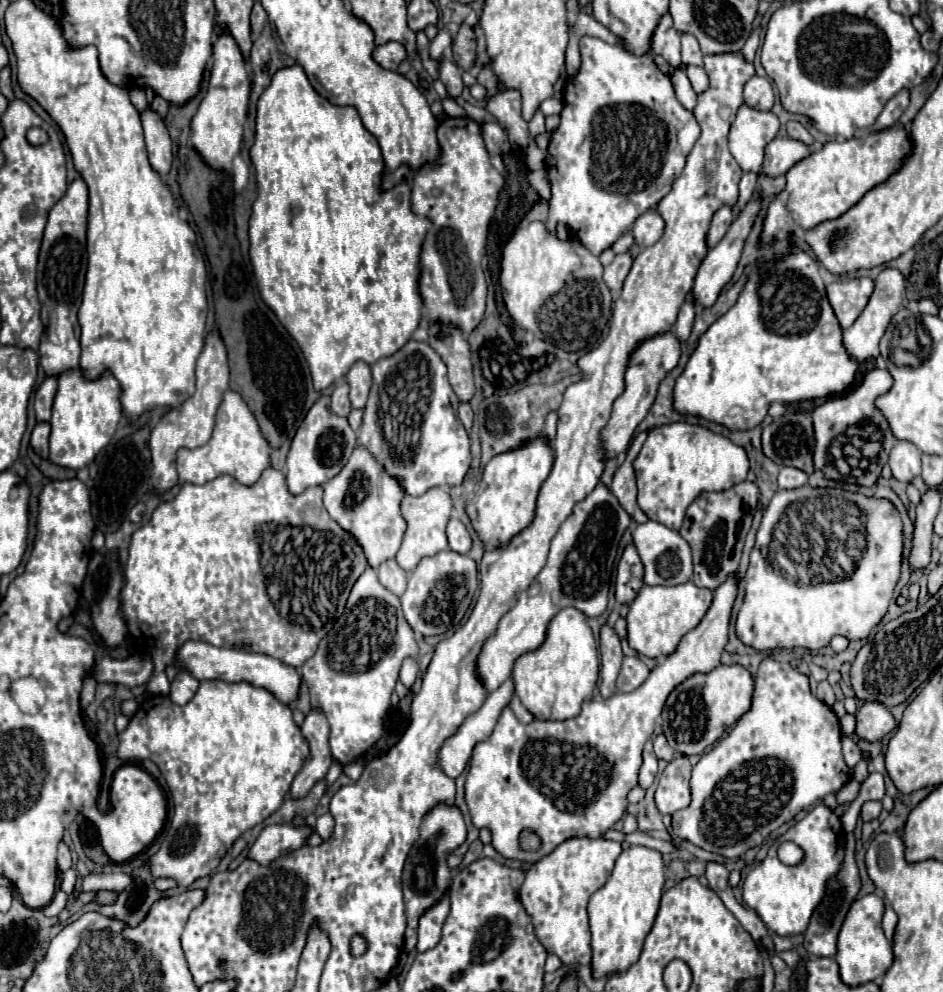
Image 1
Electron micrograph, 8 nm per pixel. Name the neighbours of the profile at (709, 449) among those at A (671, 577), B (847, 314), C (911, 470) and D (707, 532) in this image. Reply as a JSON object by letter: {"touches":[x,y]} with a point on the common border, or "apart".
{"A":{"touches":[664,524]},"B":"apart","C":"apart","D":{"touches":[707,491]}}

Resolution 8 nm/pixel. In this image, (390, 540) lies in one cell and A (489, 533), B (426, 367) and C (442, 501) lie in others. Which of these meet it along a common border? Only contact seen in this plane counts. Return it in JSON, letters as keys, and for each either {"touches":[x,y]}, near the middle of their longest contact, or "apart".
{"A":"apart","B":{"touches":[382,466]},"C":{"touches":[405,522]}}

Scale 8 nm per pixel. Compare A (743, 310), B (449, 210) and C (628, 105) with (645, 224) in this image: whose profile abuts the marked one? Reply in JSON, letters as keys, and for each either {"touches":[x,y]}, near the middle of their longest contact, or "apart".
{"A":"apart","B":"apart","C":{"touches":[639,216]}}

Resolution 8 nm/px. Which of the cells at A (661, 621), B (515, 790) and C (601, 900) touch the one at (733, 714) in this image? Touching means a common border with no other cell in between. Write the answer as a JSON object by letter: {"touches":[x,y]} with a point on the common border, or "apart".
{"A":"apart","B":{"touches":[681,682]},"C":"apart"}

